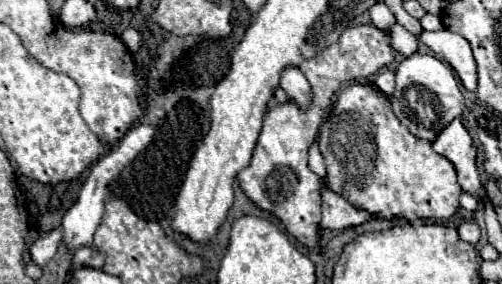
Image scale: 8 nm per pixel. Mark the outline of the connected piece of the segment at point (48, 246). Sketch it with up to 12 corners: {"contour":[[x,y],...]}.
{"contour":[[62,229],[42,235],[30,247],[30,259],[44,267],[54,257]]}

